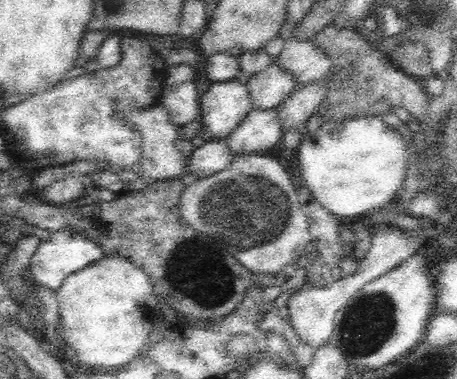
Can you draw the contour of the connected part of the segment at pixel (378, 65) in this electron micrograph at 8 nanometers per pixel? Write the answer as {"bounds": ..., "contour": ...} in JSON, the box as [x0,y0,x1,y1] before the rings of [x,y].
{"bounds":[312,25,431,122],"contour":[[[328,25],[319,30],[312,41],[331,60],[330,72],[326,76],[328,92],[316,110],[324,120],[344,122],[352,118],[380,117],[384,112],[392,112],[394,106],[406,108],[419,121],[426,116],[431,96],[397,67],[393,56],[377,50],[368,38],[362,38],[361,30]]]}

